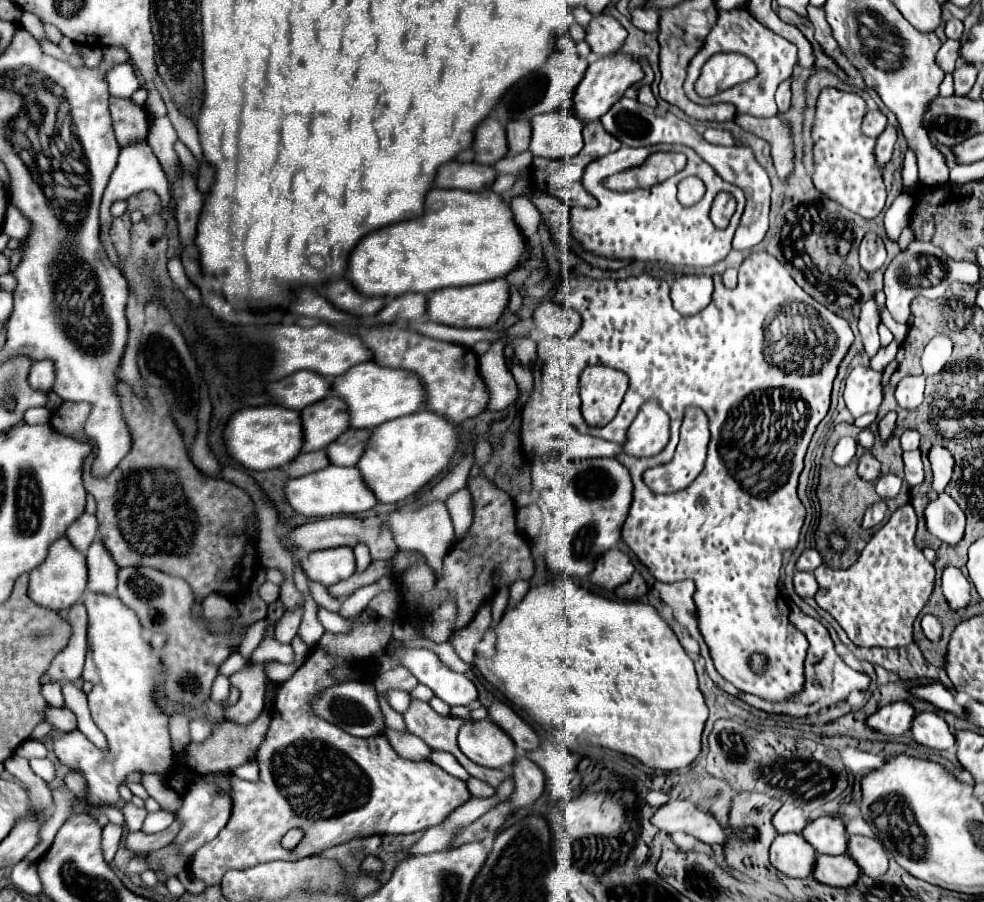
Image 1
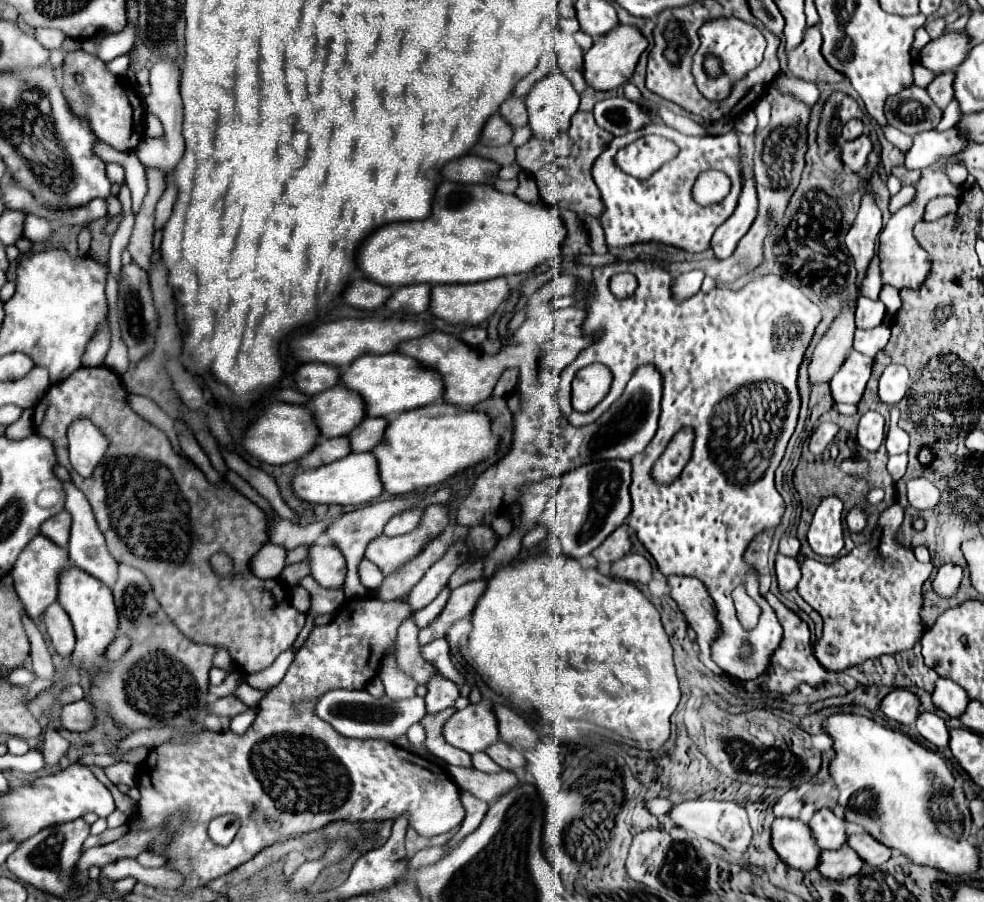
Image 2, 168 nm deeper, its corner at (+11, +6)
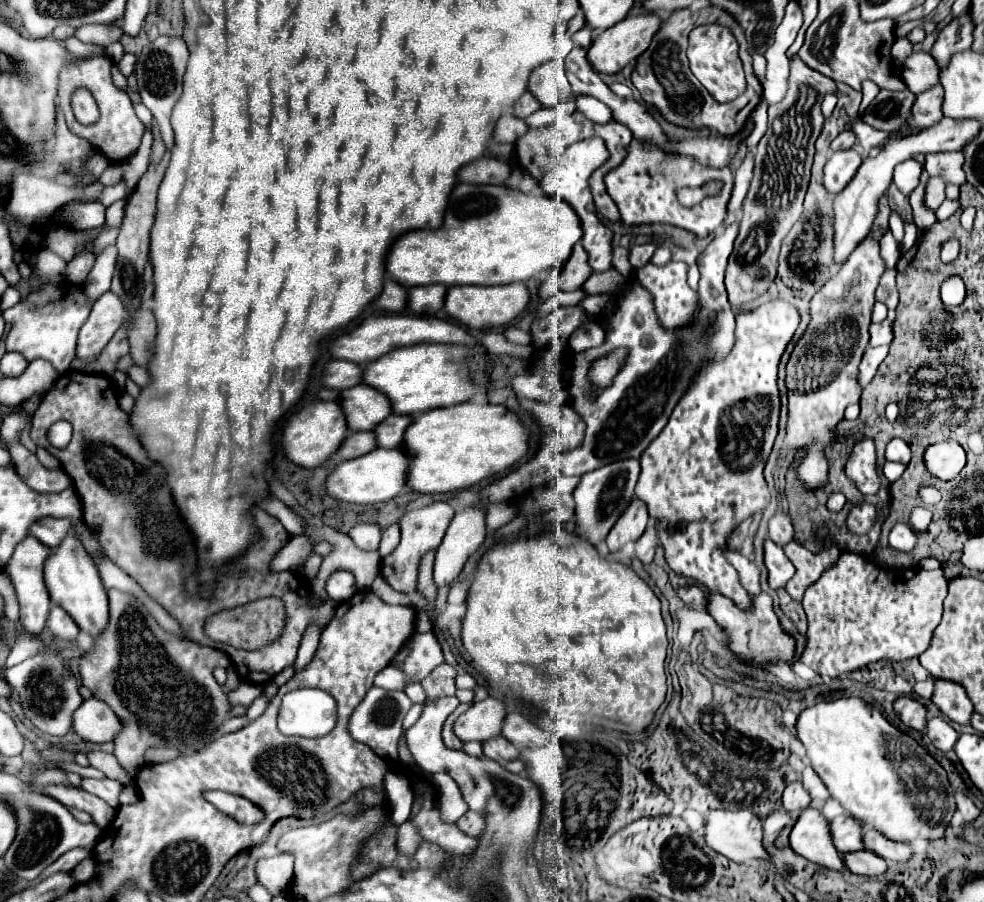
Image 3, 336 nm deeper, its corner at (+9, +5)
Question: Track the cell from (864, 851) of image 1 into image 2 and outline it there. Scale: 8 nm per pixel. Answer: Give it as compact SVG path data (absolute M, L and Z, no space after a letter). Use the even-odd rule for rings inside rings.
M859 831L859 833L851 833L847 837L847 845L851 849L857 851L857 855L867 863L867 865L883 865L885 861L889 861L891 857L891 849L881 845L877 839L873 839L867 831Z

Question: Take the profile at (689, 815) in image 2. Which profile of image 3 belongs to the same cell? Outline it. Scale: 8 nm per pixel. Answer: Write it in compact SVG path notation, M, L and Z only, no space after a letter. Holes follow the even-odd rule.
M745 808L711 812L705 826L705 840L709 848L721 852L733 862L769 858L769 852L761 842L761 822Z

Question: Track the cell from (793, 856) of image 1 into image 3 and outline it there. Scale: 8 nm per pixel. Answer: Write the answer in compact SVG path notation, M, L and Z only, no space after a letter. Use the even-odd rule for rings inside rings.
M805 808L791 832L791 846L803 858L829 870L845 870L843 852L833 844L829 820L815 808Z

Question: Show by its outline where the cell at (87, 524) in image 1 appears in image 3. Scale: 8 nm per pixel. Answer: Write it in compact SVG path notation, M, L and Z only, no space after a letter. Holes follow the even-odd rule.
M47 516L29 526L29 536L35 536L41 544L55 550L59 546L59 542L63 542L63 538L67 536L69 526L71 526L71 522L67 518Z

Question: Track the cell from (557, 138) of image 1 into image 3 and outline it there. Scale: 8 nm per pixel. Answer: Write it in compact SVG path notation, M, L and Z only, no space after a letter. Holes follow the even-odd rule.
M553 56L551 62L545 62L531 72L529 92L535 94L535 98L545 108L553 108L573 96L571 86L565 76L563 56Z

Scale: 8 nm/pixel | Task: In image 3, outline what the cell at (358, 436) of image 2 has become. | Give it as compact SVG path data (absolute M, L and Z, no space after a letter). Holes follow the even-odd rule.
M391 414L387 420L383 420L383 424L379 424L379 428L375 428L377 446L399 448L403 444L403 434L411 422L413 422L413 416Z

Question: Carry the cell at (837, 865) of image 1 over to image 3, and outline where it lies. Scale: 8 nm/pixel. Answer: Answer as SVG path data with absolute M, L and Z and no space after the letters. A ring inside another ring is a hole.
M869 850L845 854L845 864L847 864L847 870L851 870L853 874L865 874L865 876L879 876L889 868L887 860L883 860L881 856Z

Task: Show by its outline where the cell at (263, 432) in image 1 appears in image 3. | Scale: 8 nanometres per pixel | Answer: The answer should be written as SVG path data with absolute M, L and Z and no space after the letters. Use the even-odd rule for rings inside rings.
M313 402L307 404L301 412L289 416L289 422L283 428L283 446L289 460L299 466L315 468L321 466L335 450L343 444L347 436L347 420L339 402Z

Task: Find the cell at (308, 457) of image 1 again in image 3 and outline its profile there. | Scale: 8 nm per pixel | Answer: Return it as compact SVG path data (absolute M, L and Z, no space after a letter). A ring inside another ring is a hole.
M351 432L343 446L337 450L337 456L343 458L343 460L351 460L355 456L363 456L371 450L375 450L377 444L375 444L375 432Z

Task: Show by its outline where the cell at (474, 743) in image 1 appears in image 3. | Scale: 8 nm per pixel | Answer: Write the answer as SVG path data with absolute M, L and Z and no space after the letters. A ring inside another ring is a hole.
M489 696L481 702L475 702L465 714L461 714L453 730L463 742L469 742L469 740L481 742L501 734L501 724L505 716L507 716L505 704Z

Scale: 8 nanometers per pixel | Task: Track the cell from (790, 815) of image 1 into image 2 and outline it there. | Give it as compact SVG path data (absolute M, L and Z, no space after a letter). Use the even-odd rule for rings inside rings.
M793 789L793 795L785 793L773 807L773 815L775 817L789 817L789 819L797 819L801 809L801 799L797 795L797 791Z

